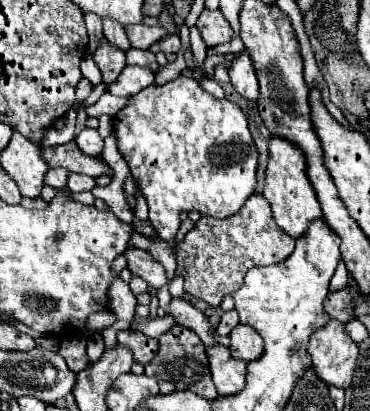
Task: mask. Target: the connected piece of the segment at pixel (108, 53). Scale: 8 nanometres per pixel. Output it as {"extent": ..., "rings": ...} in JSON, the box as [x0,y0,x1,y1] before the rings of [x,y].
{"extent":[93,40,127,88],"rings":[[[107,40],[101,42],[99,50],[93,54],[93,60],[95,60],[95,64],[99,66],[99,70],[101,70],[101,74],[103,74],[103,84],[105,84],[107,88],[117,80],[117,76],[119,76],[121,70],[123,70],[123,66],[127,64],[127,62],[125,62],[125,52],[117,50],[117,48],[111,46]]]}

